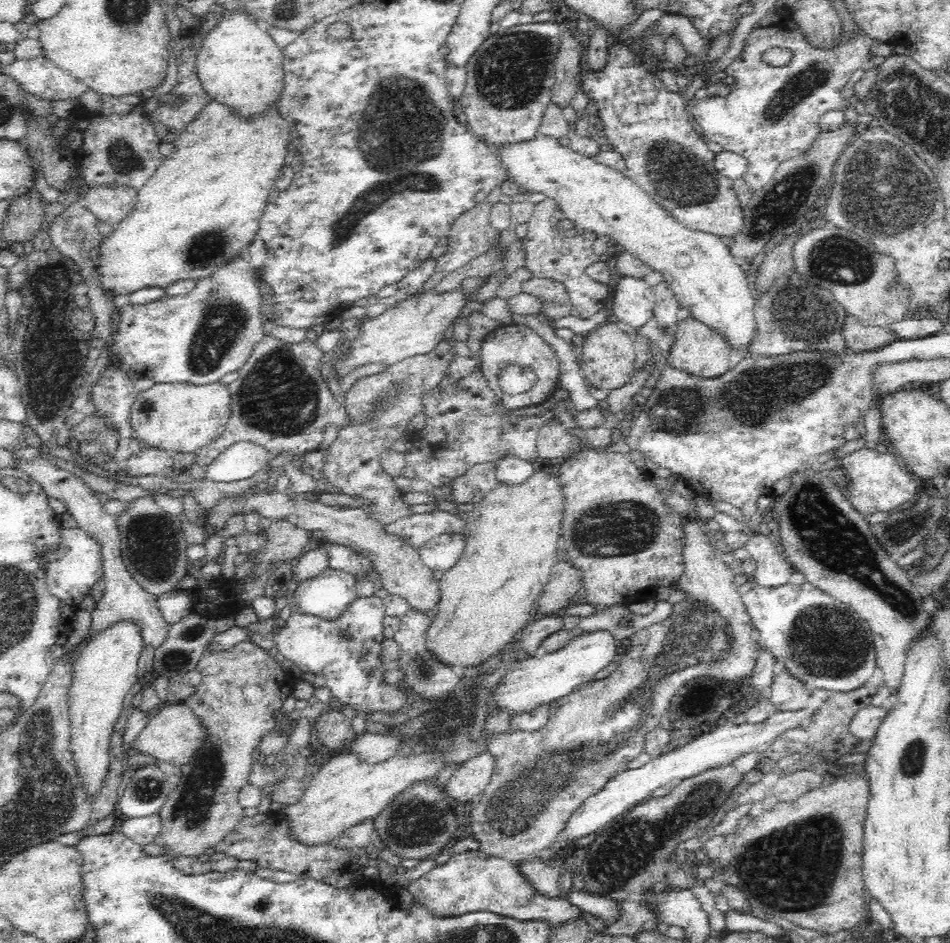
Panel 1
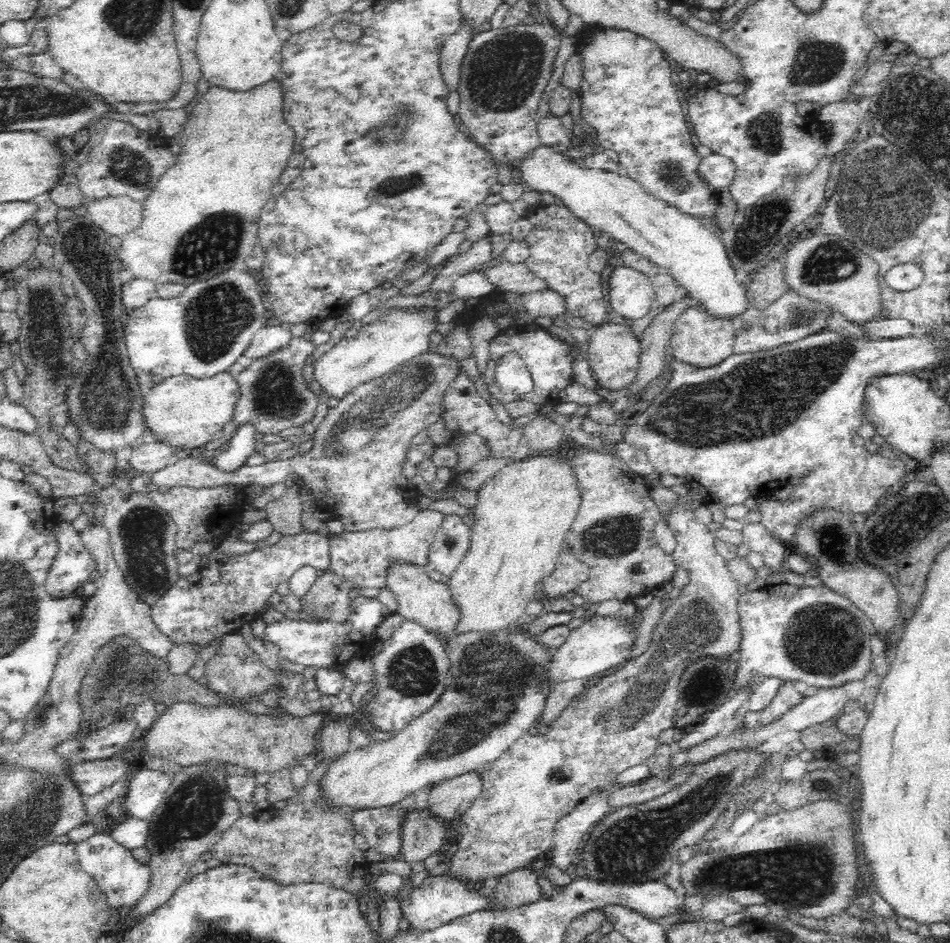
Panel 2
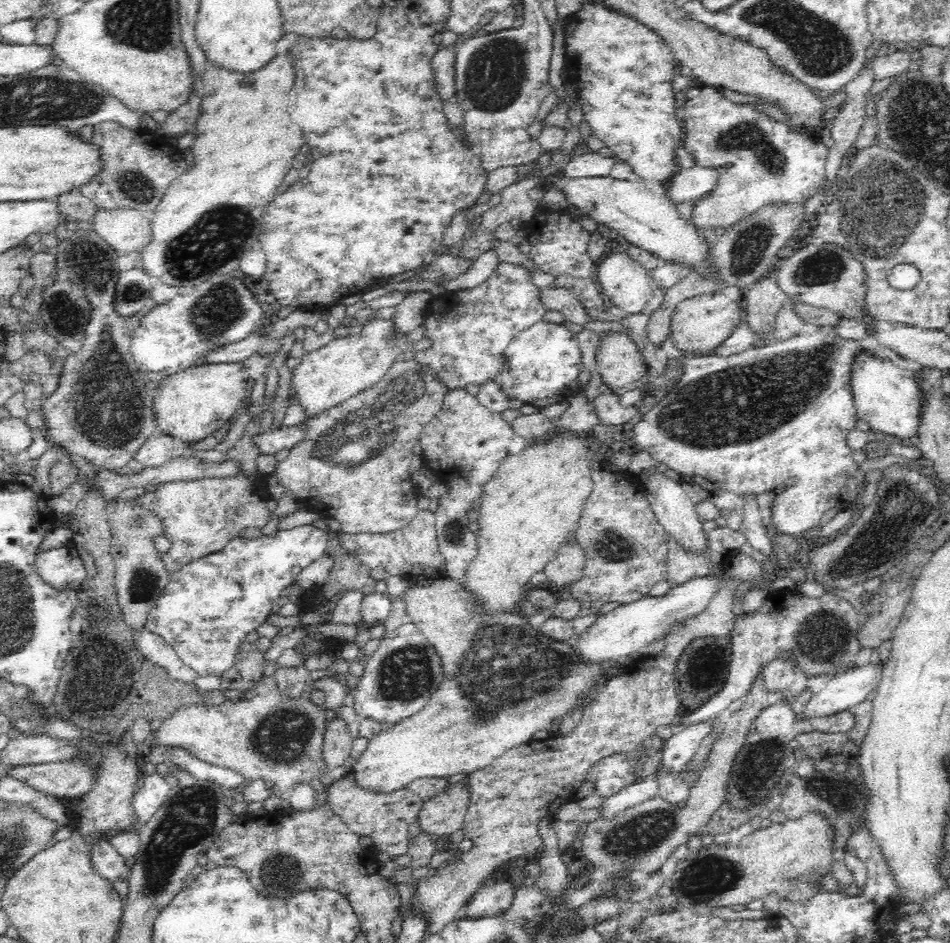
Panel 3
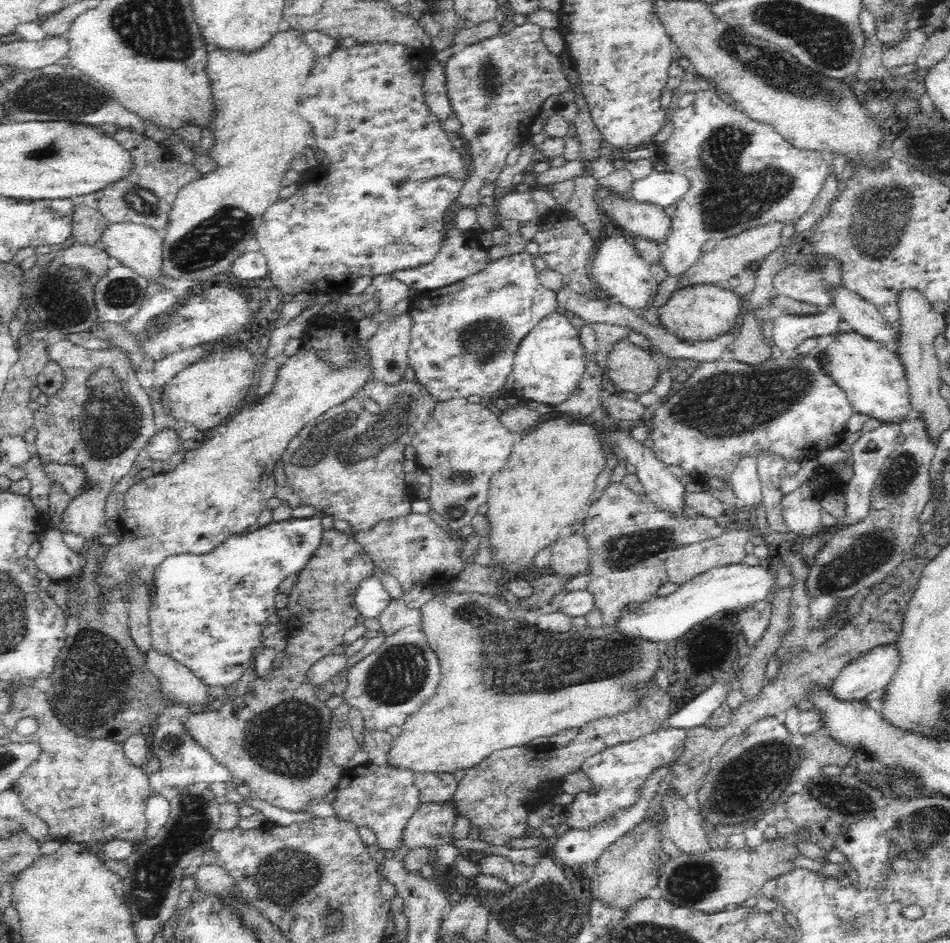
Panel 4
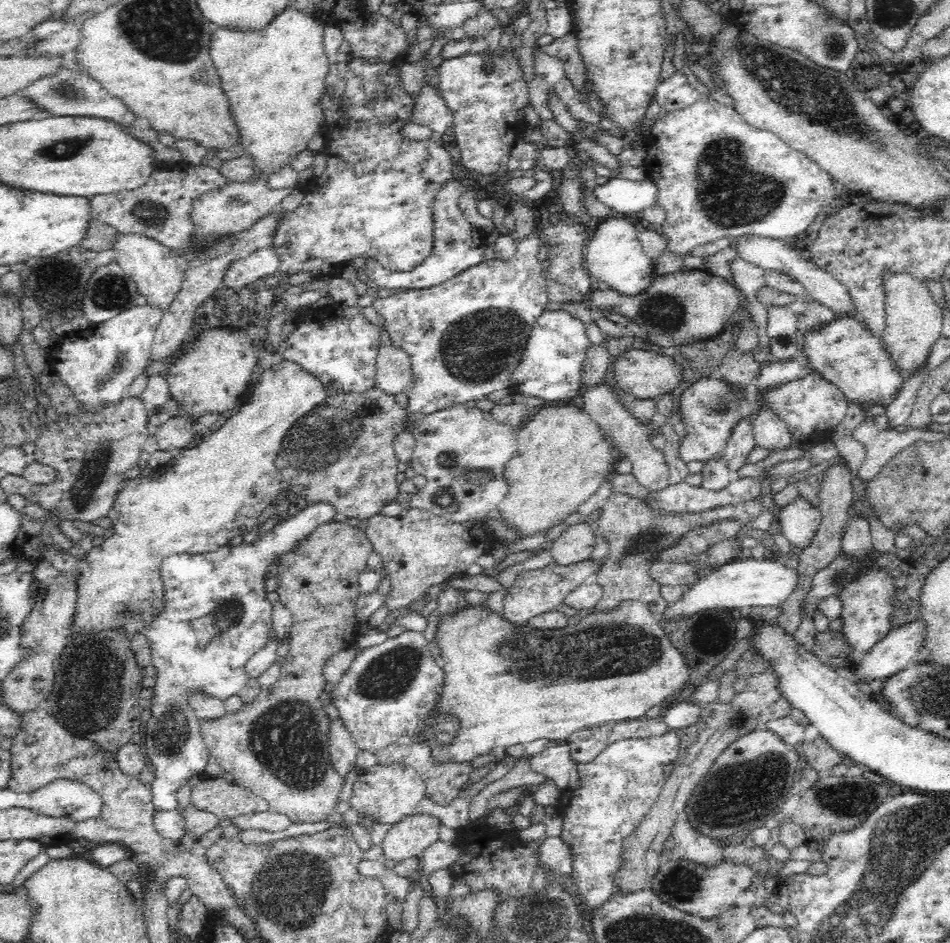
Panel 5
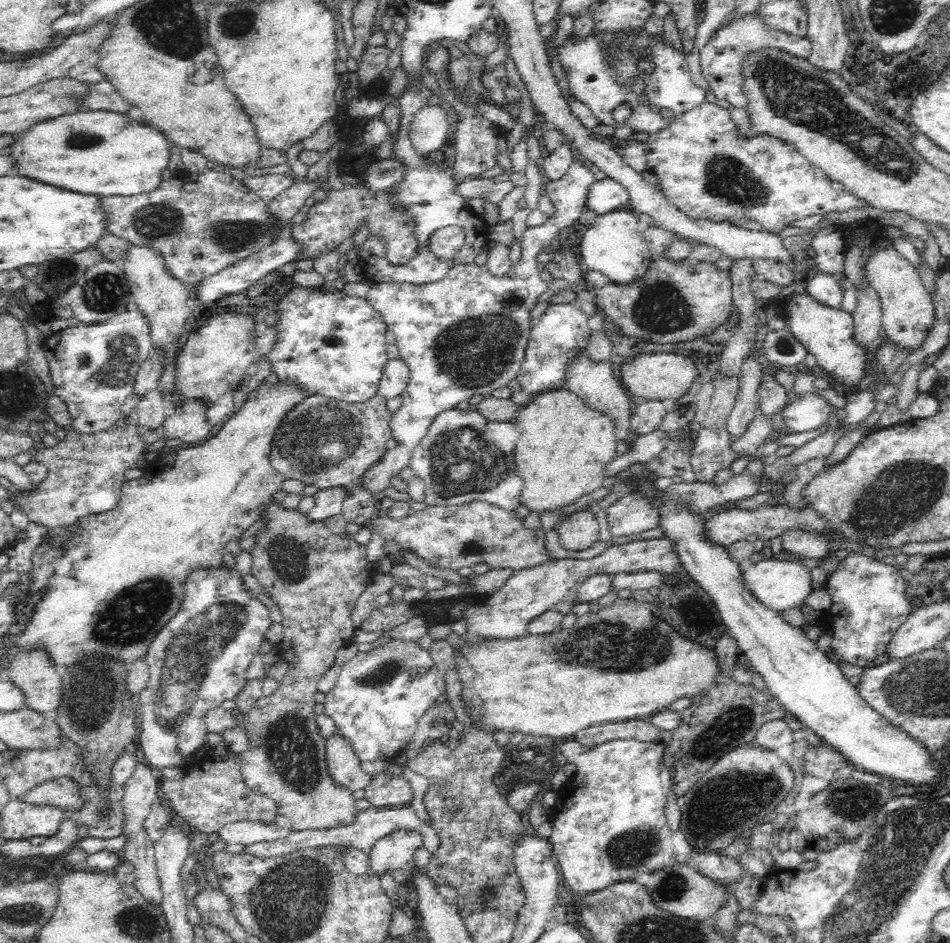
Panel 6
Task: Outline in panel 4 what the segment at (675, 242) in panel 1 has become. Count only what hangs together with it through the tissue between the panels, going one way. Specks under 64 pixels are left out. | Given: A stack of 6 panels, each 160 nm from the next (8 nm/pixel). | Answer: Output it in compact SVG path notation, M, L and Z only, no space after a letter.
M600 184L594 186L591 199L604 216L610 216L618 228L634 236L635 239L649 240L654 244L665 244L668 236L672 234L672 217L666 214L663 206L639 201L630 192L614 191Z

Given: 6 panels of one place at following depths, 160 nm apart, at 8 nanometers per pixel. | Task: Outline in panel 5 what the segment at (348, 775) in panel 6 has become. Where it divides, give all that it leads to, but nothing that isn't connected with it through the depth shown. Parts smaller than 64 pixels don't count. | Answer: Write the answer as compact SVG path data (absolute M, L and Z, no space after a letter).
M340 717L331 720L328 738L333 767L344 777L355 767L358 745Z

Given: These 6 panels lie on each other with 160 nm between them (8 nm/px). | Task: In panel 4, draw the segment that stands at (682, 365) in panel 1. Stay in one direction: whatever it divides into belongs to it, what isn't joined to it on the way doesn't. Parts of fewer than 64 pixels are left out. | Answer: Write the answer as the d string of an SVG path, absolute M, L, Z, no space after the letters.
M711 284L682 288L678 292L672 292L666 303L660 306L658 321L666 330L676 335L678 340L686 343L710 342L730 330L737 329L743 313L740 300L737 294Z

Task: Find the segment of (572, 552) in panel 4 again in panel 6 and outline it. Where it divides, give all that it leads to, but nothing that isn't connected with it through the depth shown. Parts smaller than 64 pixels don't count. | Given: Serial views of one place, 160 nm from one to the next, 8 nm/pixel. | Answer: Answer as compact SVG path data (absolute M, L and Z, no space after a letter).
M586 508L562 518L557 525L560 544L570 552L582 552L600 540L598 520Z

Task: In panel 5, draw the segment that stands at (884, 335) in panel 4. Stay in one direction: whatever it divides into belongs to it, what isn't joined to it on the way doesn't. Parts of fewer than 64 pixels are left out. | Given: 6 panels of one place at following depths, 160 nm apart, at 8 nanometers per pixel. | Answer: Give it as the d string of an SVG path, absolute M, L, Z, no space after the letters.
M743 235L738 240L724 240L723 244L735 244L738 247L740 258L756 264L756 266L765 268L765 270L779 270L790 275L810 292L810 296L812 296L815 302L819 302L822 306L828 308L828 310L835 312L839 318L851 318L866 327L864 319L861 318L858 309L856 309L856 303L854 303L848 287L844 286L839 280L836 280L831 272L818 268L805 252L788 246L787 240Z

